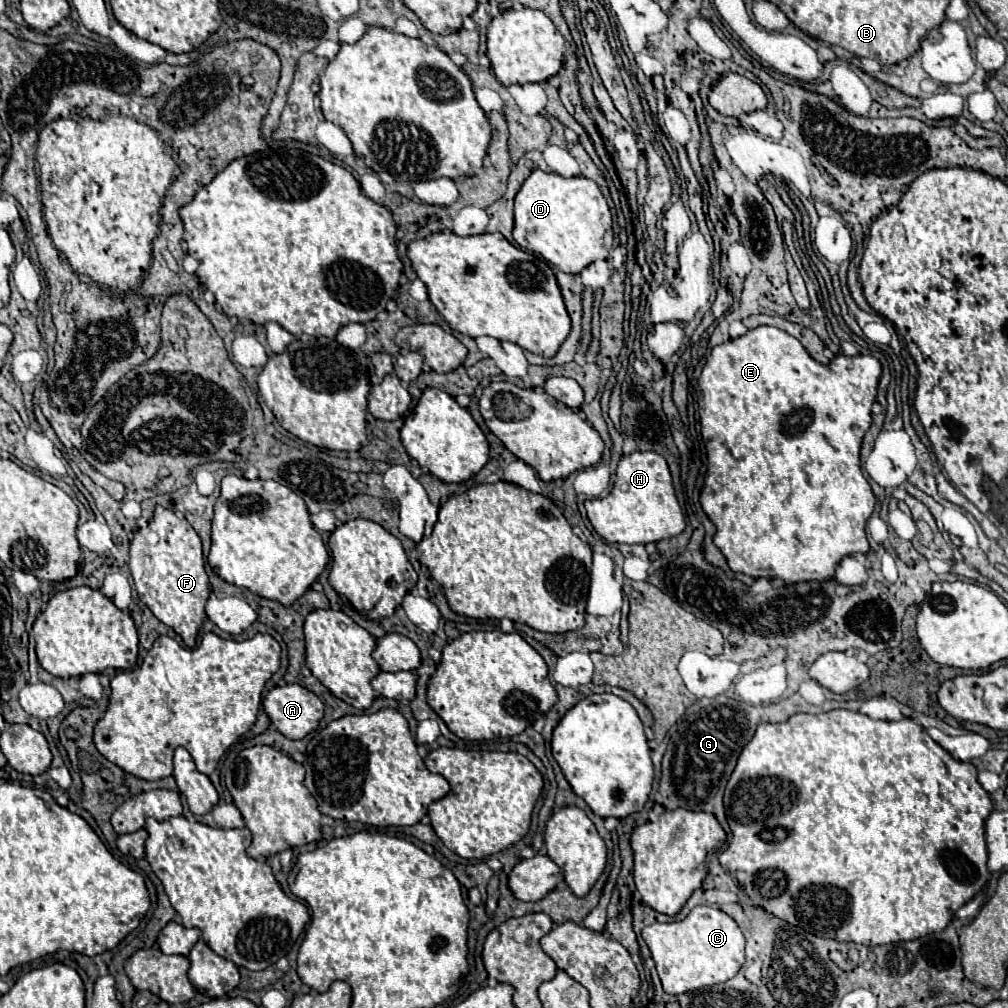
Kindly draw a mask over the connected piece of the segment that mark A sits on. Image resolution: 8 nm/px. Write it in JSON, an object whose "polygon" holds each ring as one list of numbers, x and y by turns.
{"polygon":[[299,684,277,686,263,698,263,710,275,728,289,740,301,740,323,718,323,702]]}

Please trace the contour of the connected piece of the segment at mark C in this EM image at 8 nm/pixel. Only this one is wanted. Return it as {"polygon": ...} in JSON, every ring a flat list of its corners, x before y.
{"polygon":[[695,906,679,922,655,922,641,932,655,960,663,990,671,996,727,982,745,962,745,938,737,922,711,906]]}

